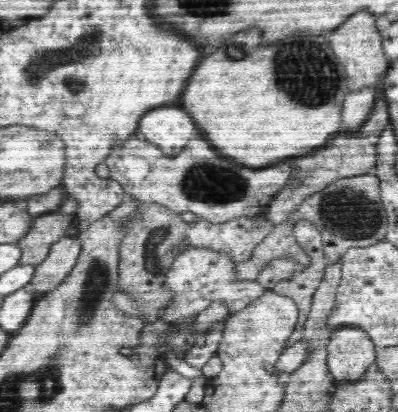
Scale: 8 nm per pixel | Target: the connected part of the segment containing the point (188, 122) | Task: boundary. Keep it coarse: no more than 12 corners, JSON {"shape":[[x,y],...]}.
{"shape":[[159,107],[141,117],[139,131],[166,155],[199,135],[181,107]]}

